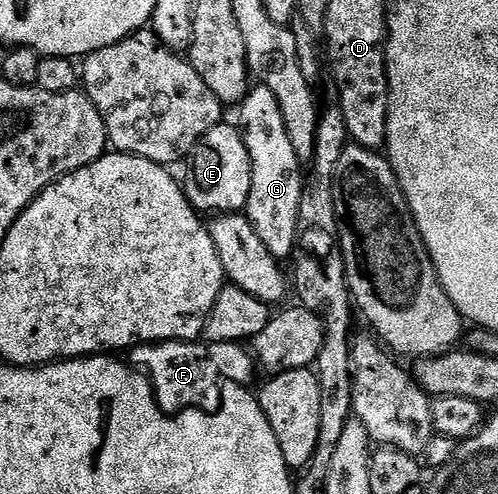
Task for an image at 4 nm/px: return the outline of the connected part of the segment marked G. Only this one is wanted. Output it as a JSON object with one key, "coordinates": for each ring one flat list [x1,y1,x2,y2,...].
{"coordinates":[[255,85,242,99,240,109,242,139,248,148,252,168,252,188,248,192,244,213,252,228,256,228,256,236,260,236,264,248,268,248,274,258,286,260,295,253,298,245,298,217,304,189,304,166,298,161,296,148,292,148,288,141,288,132,284,132,284,116,280,116,276,96,272,96,266,86]]}

